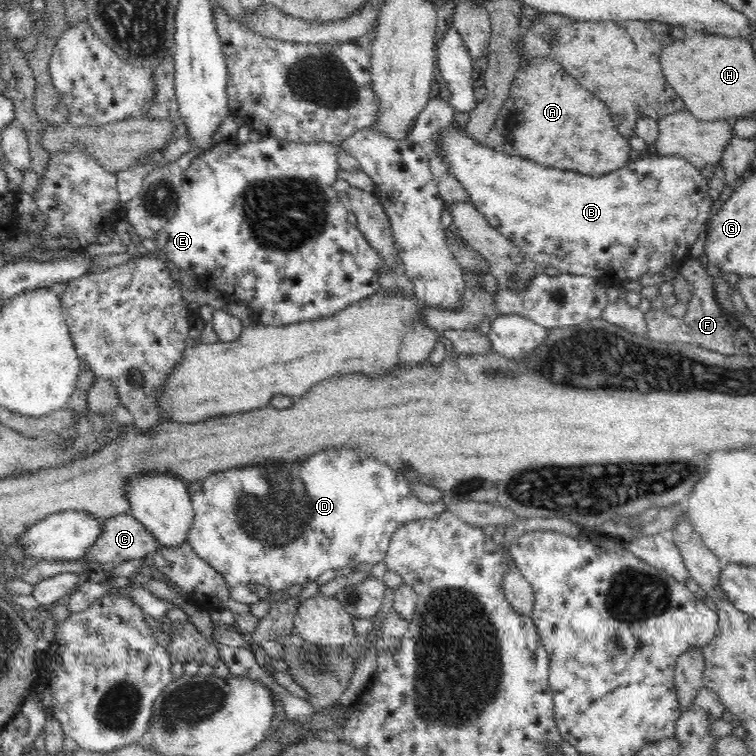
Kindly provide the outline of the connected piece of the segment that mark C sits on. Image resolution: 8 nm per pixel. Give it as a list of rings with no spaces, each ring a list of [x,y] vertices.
[[[127,513],[102,521],[101,535],[96,544],[88,548],[85,559],[103,565],[120,564],[126,560],[144,560],[158,548],[158,540],[153,534]]]

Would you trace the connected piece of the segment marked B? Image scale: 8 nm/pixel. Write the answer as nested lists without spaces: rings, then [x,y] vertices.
[[[448,126],[446,132],[434,141],[439,146],[446,163],[450,165],[452,175],[458,179],[462,187],[471,196],[471,201],[477,206],[478,212],[481,212],[485,219],[502,236],[511,240],[524,254],[527,254],[540,269],[551,266],[561,273],[570,273],[580,276],[589,276],[591,278],[603,278],[607,285],[620,284],[625,281],[640,281],[644,274],[660,274],[663,268],[678,269],[682,263],[690,258],[690,249],[696,242],[704,222],[710,218],[712,210],[712,194],[708,180],[697,166],[694,166],[685,158],[676,156],[642,155],[636,161],[626,163],[624,167],[617,168],[616,171],[607,172],[605,175],[588,176],[576,171],[565,171],[559,168],[543,167],[532,160],[523,159],[521,156],[510,156],[504,151],[496,151],[487,145],[480,145],[474,139],[466,136],[466,132]]]

